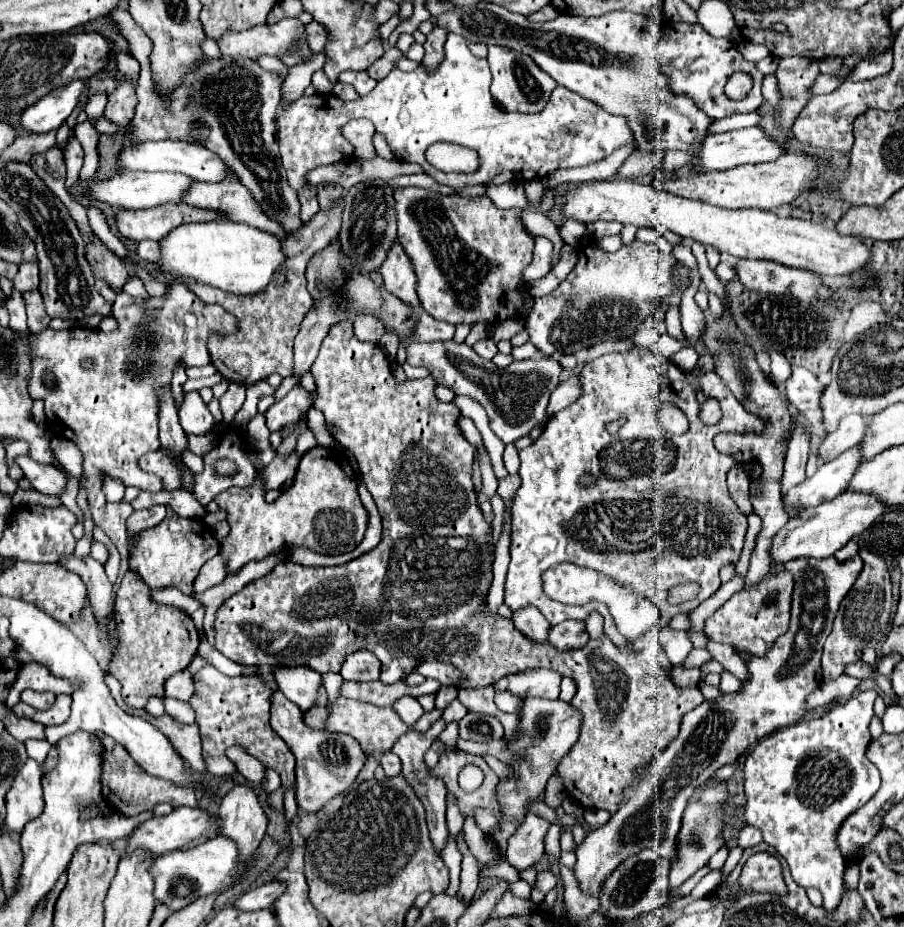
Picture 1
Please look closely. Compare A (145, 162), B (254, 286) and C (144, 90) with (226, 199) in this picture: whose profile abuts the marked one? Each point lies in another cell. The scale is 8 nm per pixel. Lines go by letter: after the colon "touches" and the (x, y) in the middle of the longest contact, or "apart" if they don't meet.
A: touches (217, 182)
B: touches (253, 226)
C: touches (261, 209)

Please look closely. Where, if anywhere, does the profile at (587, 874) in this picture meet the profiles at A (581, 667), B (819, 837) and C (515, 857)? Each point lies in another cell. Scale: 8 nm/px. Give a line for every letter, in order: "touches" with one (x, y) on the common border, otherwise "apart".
A: touches (655, 757)
B: touches (767, 735)
C: apart

